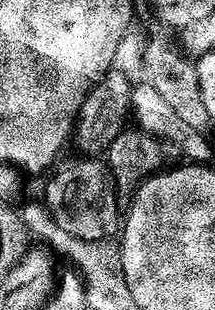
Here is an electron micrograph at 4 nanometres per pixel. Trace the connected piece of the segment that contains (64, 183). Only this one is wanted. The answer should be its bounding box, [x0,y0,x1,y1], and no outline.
[43,157,119,241]

